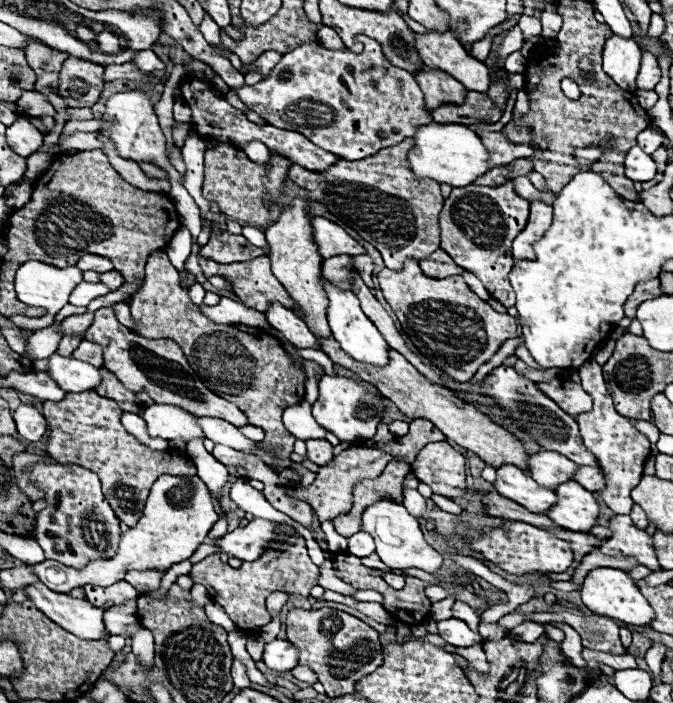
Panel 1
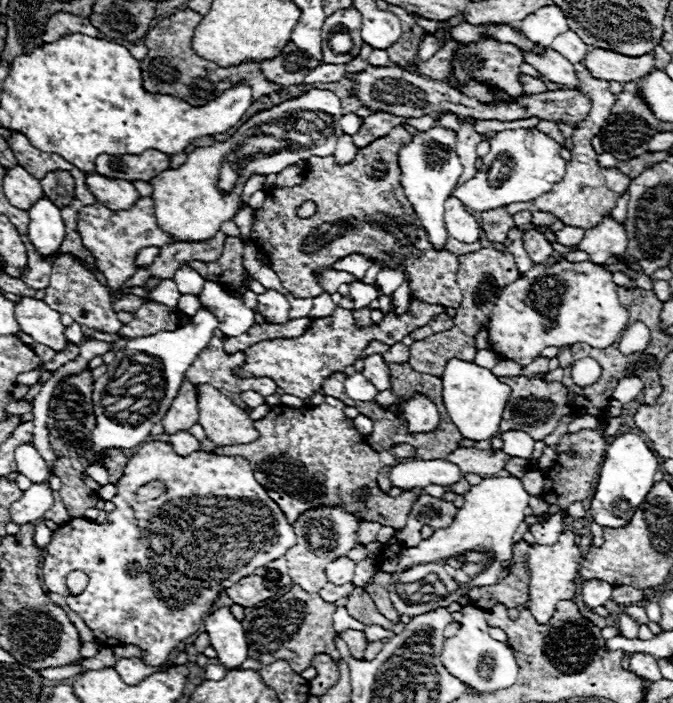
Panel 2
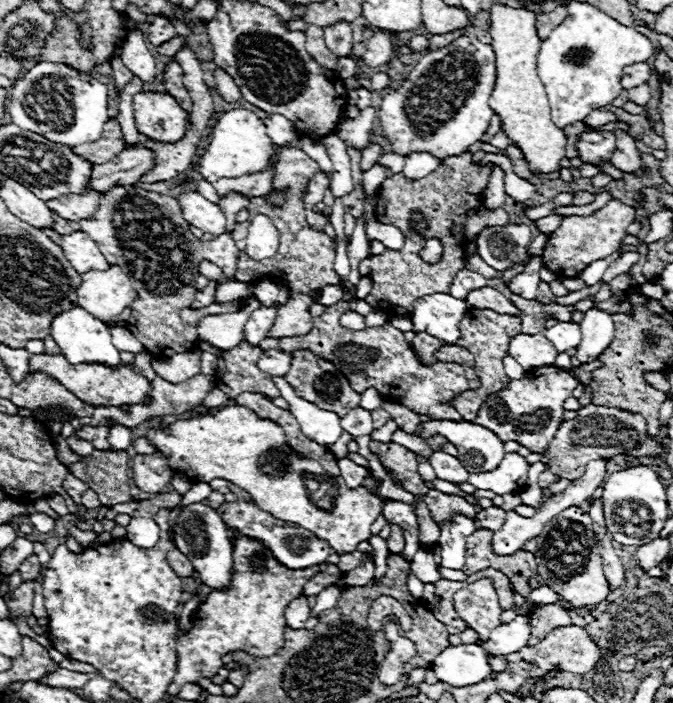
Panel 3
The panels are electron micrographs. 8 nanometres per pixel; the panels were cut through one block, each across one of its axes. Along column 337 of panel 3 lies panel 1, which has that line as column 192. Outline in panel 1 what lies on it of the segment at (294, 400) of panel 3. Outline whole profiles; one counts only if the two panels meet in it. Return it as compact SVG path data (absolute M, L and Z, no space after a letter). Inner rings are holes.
M172 404L148 406L144 418L150 436L160 436L164 440L182 438L184 442L204 440L204 430L200 428L198 418L188 414L186 410L180 410L178 406Z

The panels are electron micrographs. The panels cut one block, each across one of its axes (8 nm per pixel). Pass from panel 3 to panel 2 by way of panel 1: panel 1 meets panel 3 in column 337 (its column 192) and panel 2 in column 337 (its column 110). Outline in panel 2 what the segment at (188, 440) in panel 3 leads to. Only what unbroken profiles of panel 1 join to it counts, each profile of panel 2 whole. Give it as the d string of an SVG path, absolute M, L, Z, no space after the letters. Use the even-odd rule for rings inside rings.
M348 556L336 558L336 560L334 560L332 564L328 564L328 568L326 568L328 582L334 582L334 584L346 584L346 582L352 582L354 568L356 568L356 564L354 564Z

